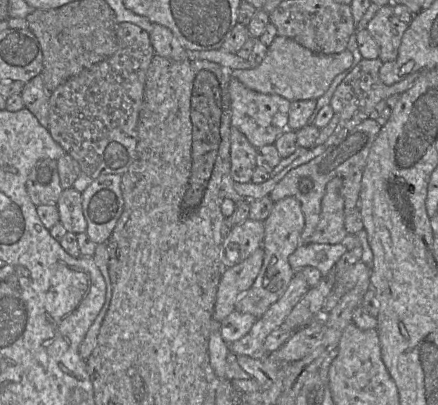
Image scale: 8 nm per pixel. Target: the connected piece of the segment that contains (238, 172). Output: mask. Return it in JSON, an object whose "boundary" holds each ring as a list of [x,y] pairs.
{"boundary":[[[232,127],[230,133],[231,176],[234,182],[252,181],[256,162],[257,148],[237,128]]]}

